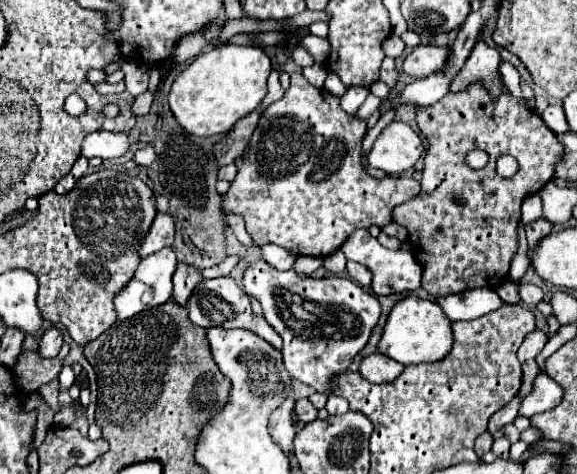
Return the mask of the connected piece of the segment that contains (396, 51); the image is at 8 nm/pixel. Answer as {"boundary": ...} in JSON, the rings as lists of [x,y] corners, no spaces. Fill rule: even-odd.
{"boundary":[[[392,33],[392,35],[382,43],[382,49],[384,49],[384,53],[386,53],[388,57],[394,57],[394,59],[396,59],[396,57],[400,57],[400,55],[404,53],[404,49],[406,49],[406,47],[404,47],[402,39],[400,39],[398,35],[394,35],[394,33]]]}

